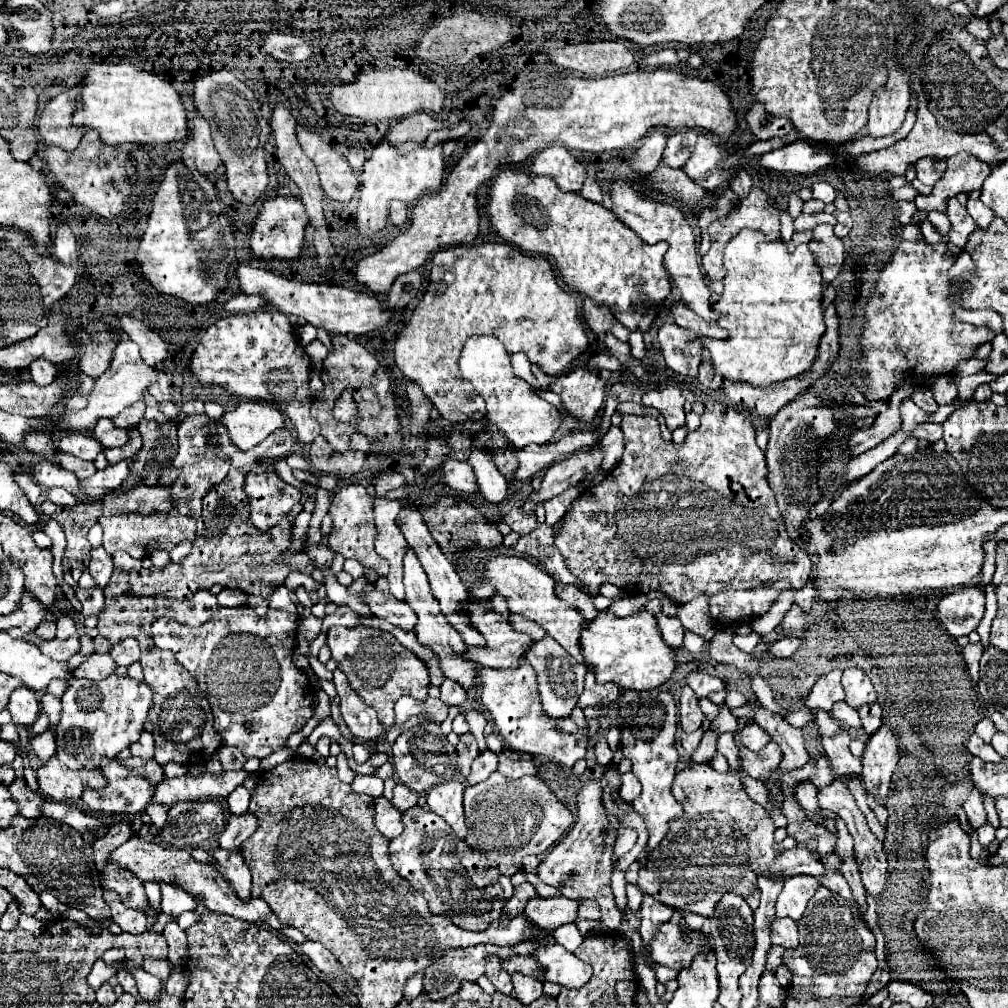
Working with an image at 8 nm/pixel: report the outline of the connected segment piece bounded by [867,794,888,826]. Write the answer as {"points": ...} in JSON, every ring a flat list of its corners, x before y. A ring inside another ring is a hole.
{"points":[[867,794,867,803,872,808,879,823,886,826,888,820,888,812,885,807,881,806,871,795]]}

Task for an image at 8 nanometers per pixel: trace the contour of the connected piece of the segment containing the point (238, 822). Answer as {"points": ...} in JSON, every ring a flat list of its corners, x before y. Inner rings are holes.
{"points":[[243,812,243,814,233,814,227,820,227,828,219,838,219,844,223,848,235,848,239,850,241,844,259,828,259,820,255,814,251,812]]}

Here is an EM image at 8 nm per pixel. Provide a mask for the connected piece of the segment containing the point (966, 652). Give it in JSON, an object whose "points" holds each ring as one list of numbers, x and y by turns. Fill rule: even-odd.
{"points":[[981,642,979,644,967,644,967,648,963,648,963,660,965,660,965,666,967,666,967,672,971,676,973,682,979,680,979,668,977,668,977,662,983,654,983,646]]}

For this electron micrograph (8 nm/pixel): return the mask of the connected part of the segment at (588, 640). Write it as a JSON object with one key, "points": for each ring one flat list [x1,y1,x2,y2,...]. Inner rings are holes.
{"points":[[609,610,599,612,595,620,581,628,579,646,589,672,595,674,597,682,615,682,627,690,651,690,663,684,675,670,675,656,671,648,661,640,657,620,649,612,631,614,619,618]]}

